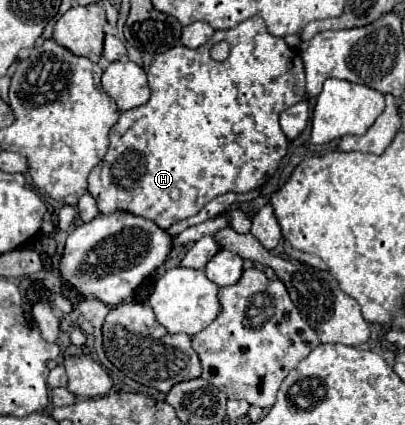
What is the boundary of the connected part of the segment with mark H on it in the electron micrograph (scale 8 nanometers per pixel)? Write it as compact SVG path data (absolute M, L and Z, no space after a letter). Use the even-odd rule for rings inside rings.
M251 16L251 18L243 20L239 26L229 28L229 30L217 30L213 34L213 38L207 40L207 44L203 44L199 48L175 46L175 48L171 48L171 50L155 56L153 62L151 62L151 66L149 66L149 70L147 70L147 78L149 78L149 88L151 88L149 102L143 104L143 106L139 106L139 108L121 112L119 122L111 128L111 134L109 134L109 140L111 140L109 152L103 158L103 162L97 164L91 170L91 174L89 174L89 188L87 190L95 196L95 200L99 204L99 210L103 214L109 214L109 212L115 212L115 210L127 210L127 212L131 212L135 216L143 216L143 218L153 220L159 228L169 228L171 224L197 214L209 200L213 200L219 194L225 194L225 192L251 192L251 190L263 188L265 182L269 178L273 178L273 174L277 172L281 160L287 154L287 146L289 146L287 136L283 134L283 130L279 126L279 114L285 108L289 108L289 106L293 106L297 102L309 102L309 96L305 92L305 64L303 64L301 56L297 54L297 50L289 48L283 38L271 36L267 32L267 26L265 26L265 22L263 22L261 16ZM221 40L225 40L225 42L231 44L231 52L229 52L227 60L215 62L209 56L209 50L213 48L213 44L217 44Z

